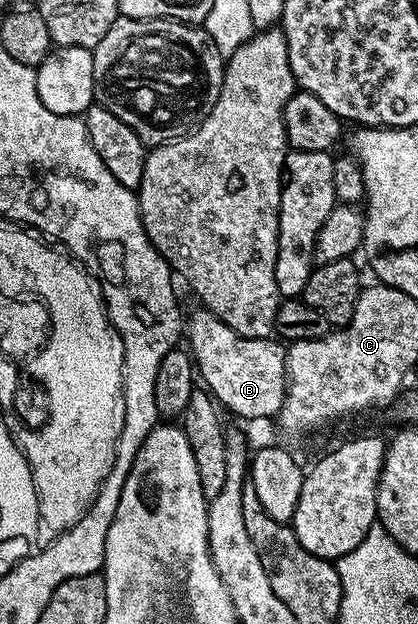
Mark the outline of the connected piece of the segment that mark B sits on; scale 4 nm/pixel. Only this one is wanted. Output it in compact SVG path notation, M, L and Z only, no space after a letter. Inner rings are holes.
M197 309L197 311L190 312L189 315L187 312L186 343L187 339L186 347L191 354L195 370L198 372L199 382L201 379L205 383L201 384L225 412L233 411L240 419L268 419L271 415L272 418L279 416L286 382L284 373L285 348L275 338L247 339L234 333L234 329L230 329L230 325L223 323L214 313Z

